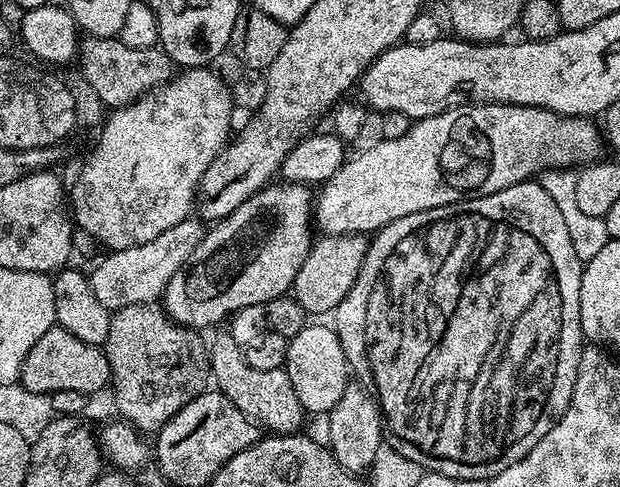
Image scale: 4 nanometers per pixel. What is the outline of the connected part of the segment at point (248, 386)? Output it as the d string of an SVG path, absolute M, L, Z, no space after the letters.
M226 333L220 334L214 341L211 340L209 350L209 363L211 376L215 386L223 395L227 395L244 413L248 419L253 419L259 428L267 432L279 435L289 435L297 432L304 418L304 412L296 393L292 389L292 381L289 380L286 371L281 368L268 372L259 371L250 367L244 357L241 344Z

